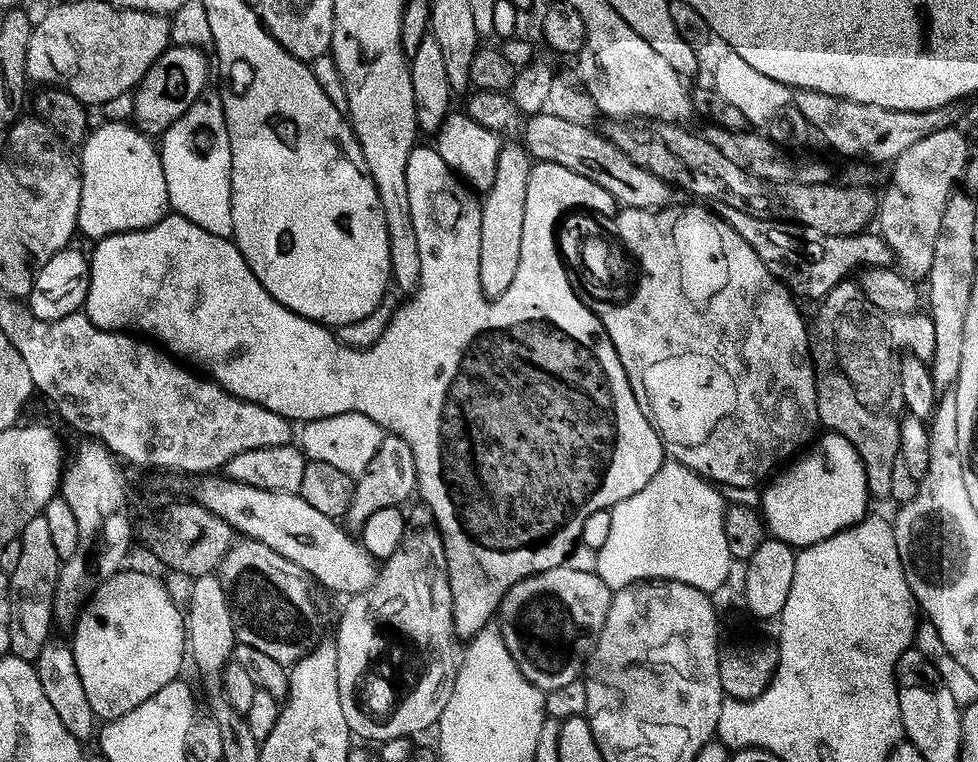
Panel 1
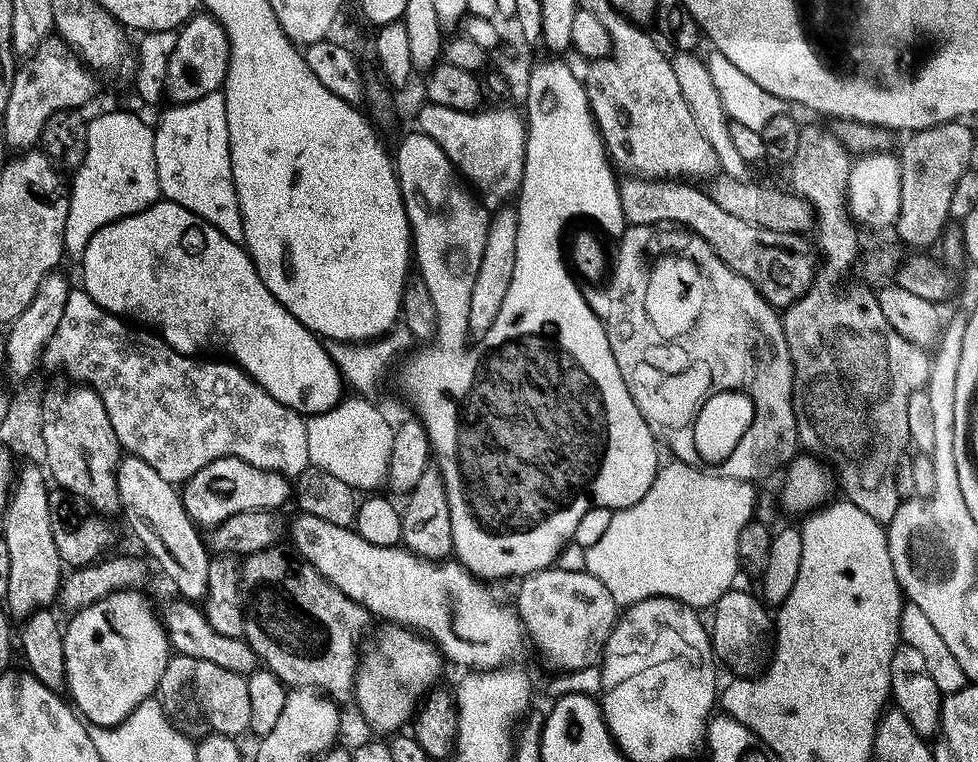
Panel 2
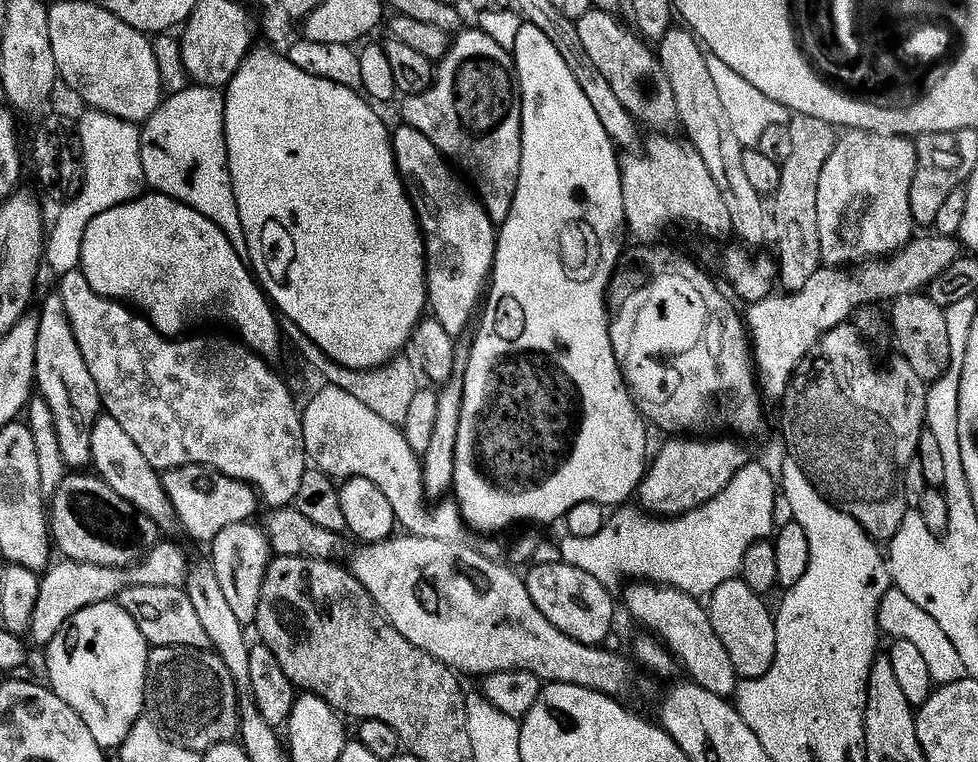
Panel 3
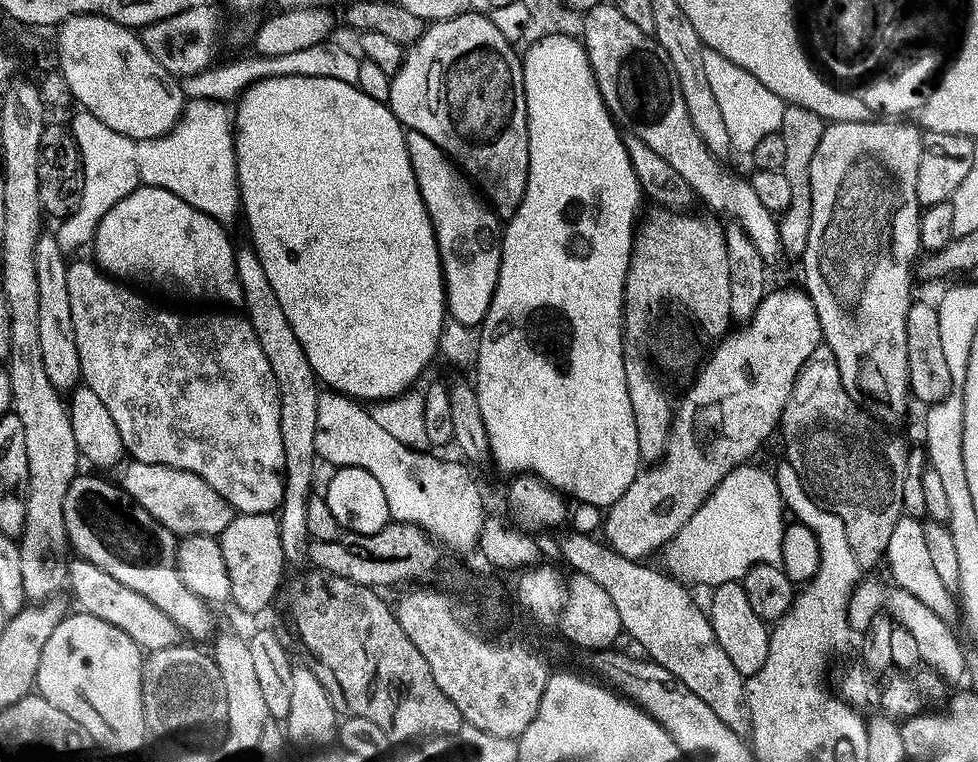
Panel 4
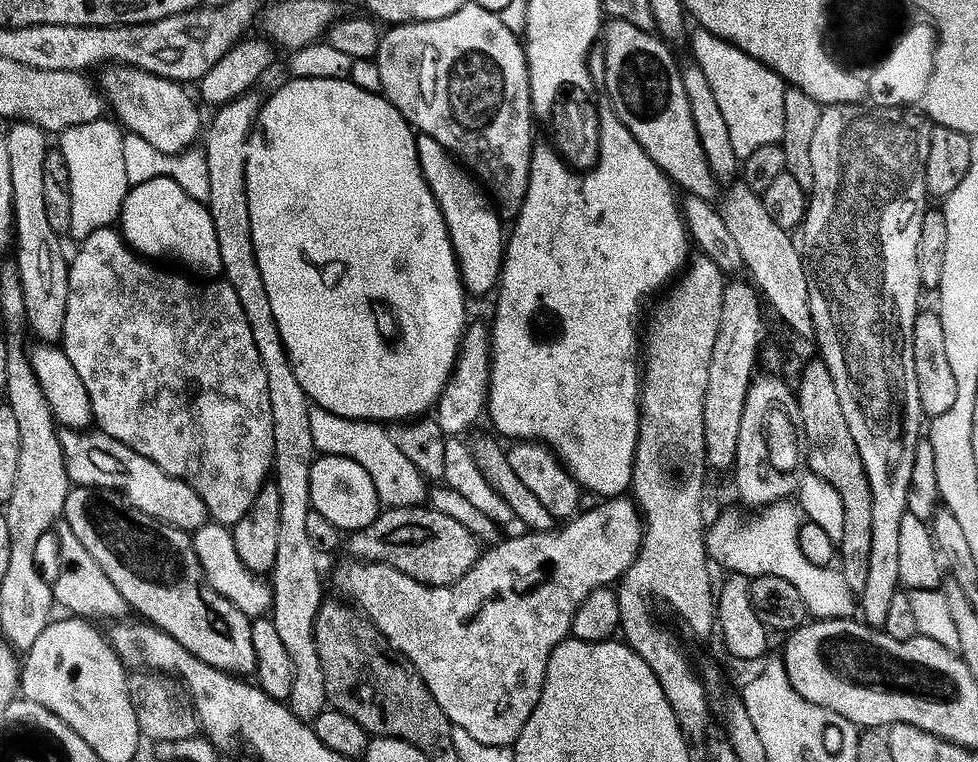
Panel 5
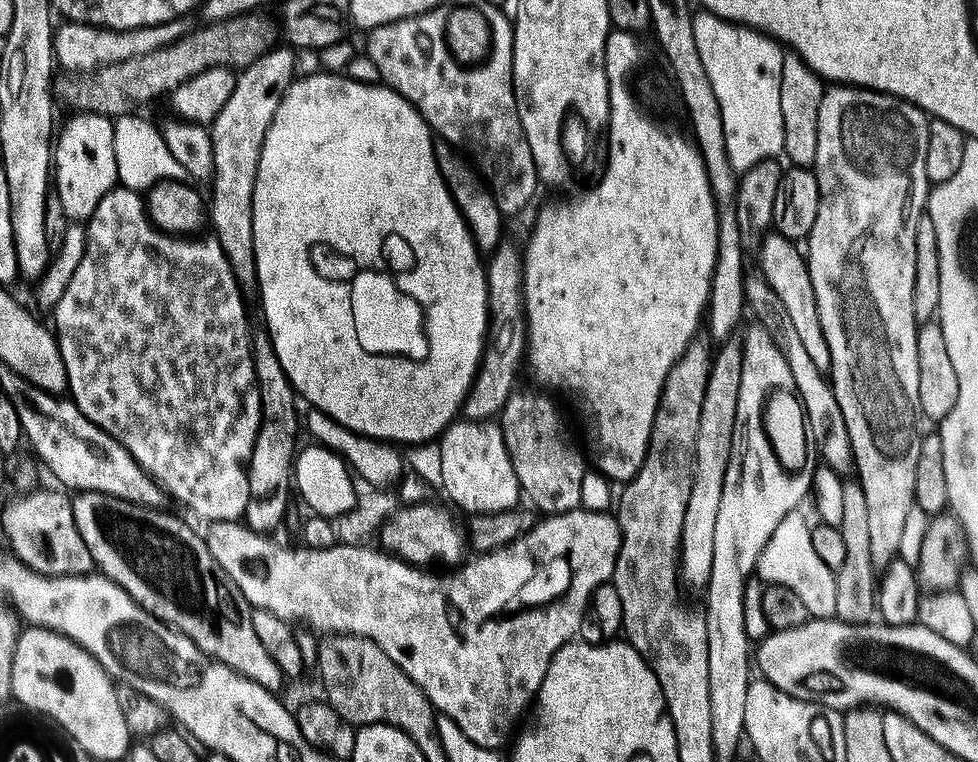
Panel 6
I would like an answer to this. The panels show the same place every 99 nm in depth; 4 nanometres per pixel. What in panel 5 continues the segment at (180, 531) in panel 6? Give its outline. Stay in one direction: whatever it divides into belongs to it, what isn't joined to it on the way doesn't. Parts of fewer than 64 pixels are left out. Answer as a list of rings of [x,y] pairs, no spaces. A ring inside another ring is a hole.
[[[72,486],[65,499],[62,520],[68,523],[67,531],[86,546],[106,577],[117,587],[124,604],[140,615],[137,617],[170,634],[202,662],[229,674],[255,673],[252,620],[208,585],[191,535],[172,524],[161,523],[159,556],[151,523],[136,525],[112,517],[136,516],[138,512],[127,499],[116,498],[115,491]],[[132,540],[136,540],[136,552],[132,549]]]

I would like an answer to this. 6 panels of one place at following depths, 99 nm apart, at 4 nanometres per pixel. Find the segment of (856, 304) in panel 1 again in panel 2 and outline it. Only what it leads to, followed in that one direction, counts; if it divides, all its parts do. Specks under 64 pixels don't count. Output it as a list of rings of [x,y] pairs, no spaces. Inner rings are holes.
[[[805,127],[803,131],[801,131],[797,156],[793,158],[790,163],[790,169],[792,169],[792,184],[790,184],[790,188],[797,196],[808,201],[814,209],[814,216],[818,221],[818,228],[820,224],[820,248],[818,244],[818,250],[819,253],[820,250],[822,252],[824,263],[822,263],[821,258],[814,284],[803,297],[783,309],[782,319],[784,322],[786,342],[788,343],[790,358],[792,359],[792,369],[796,372],[796,379],[792,381],[792,405],[796,411],[796,434],[799,447],[812,454],[826,454],[831,462],[829,462],[829,465],[834,469],[835,475],[837,476],[839,487],[841,484],[845,492],[845,494],[843,494],[845,499],[860,508],[860,510],[864,510],[866,514],[869,514],[869,516],[872,516],[872,518],[876,519],[881,524],[887,524],[894,518],[894,514],[897,513],[899,508],[902,507],[902,501],[898,494],[896,484],[896,466],[898,461],[905,457],[905,454],[907,453],[905,451],[909,451],[910,448],[910,425],[906,418],[906,408],[908,406],[910,394],[921,387],[922,370],[920,374],[920,359],[922,359],[923,356],[926,356],[926,352],[925,349],[914,346],[906,338],[902,338],[902,334],[898,334],[898,330],[894,330],[894,326],[890,326],[890,322],[884,313],[885,305],[883,303],[879,304],[879,302],[876,301],[876,296],[870,289],[846,288],[840,292],[838,280],[842,279],[844,272],[850,269],[855,261],[857,263],[860,258],[860,253],[858,254],[858,248],[860,246],[860,236],[858,231],[860,230],[856,222],[852,220],[849,213],[846,211],[849,167],[850,153],[844,148],[842,142],[838,140],[831,130],[825,130],[825,132],[823,132],[820,128],[807,129],[807,127]]]

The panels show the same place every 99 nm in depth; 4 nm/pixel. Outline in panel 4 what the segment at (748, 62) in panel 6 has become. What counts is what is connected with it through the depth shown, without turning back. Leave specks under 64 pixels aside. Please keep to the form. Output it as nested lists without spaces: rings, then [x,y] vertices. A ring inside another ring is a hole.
[[[705,50],[702,54],[702,63],[706,69],[706,78],[722,109],[722,119],[726,122],[726,130],[730,133],[730,142],[738,153],[751,154],[758,142],[766,134],[774,134],[780,131],[782,126],[782,114],[786,107],[785,101],[778,94],[766,90],[750,70],[742,70],[742,66],[734,66],[730,58],[722,58],[722,54],[711,50]]]

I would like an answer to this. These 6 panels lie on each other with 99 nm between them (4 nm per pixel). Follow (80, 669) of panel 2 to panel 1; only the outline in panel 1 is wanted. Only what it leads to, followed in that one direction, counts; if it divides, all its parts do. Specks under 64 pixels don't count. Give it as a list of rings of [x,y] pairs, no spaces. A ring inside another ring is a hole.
[[[121,570],[114,573],[110,579],[97,586],[92,593],[87,604],[84,605],[78,619],[75,621],[74,629],[76,633],[70,639],[70,647],[74,654],[74,666],[78,666],[78,678],[82,678],[82,690],[86,690],[86,702],[90,702],[90,710],[101,721],[109,722],[116,720],[127,712],[134,710],[142,702],[146,702],[151,695],[154,695],[162,686],[166,686],[172,680],[181,675],[180,667],[186,664],[186,633],[184,630],[184,616],[182,608],[171,600],[171,595],[167,592],[165,581],[159,576],[151,576],[146,573],[136,573]]]

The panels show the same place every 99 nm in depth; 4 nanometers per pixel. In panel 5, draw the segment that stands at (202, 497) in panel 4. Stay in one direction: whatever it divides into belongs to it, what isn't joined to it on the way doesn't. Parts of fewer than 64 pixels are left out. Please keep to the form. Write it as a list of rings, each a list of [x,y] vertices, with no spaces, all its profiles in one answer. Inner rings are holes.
[[[67,426],[59,429],[60,450],[65,460],[68,479],[79,487],[96,487],[104,491],[122,492],[128,502],[149,519],[172,524],[187,532],[193,532],[207,523],[208,511],[204,500],[192,485],[181,477],[162,471],[132,447],[128,447],[99,430],[77,430]]]

